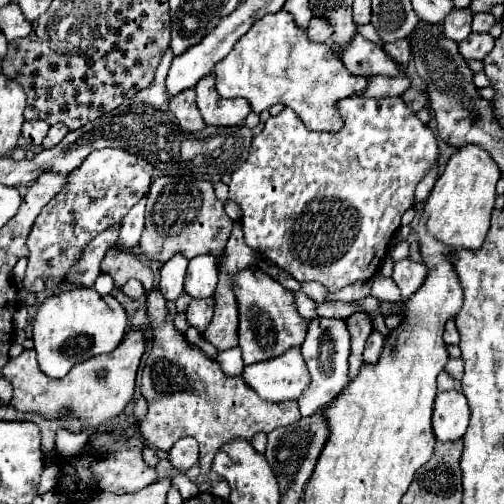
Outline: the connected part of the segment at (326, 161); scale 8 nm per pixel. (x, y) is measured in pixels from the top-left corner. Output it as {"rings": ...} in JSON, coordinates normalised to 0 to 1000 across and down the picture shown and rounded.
{"rings":[[[704,190],[704,194],[688,194],[673,206],[673,222],[681,230],[681,258],[673,262],[621,262],[609,258],[605,246],[593,238],[593,230],[577,218],[565,214],[554,230],[538,230],[522,254],[522,262],[502,274],[498,286],[498,302],[490,321],[462,341],[458,361],[454,361],[454,393],[462,401],[470,401],[482,417],[478,440],[482,440],[482,460],[486,460],[486,480],[506,492],[518,508],[542,516],[554,532],[562,532],[565,540],[573,540],[581,552],[589,552],[593,560],[637,560],[653,571],[653,579],[669,579],[692,563],[704,563],[712,556],[736,556],[748,540],[752,528],[772,496],[772,480],[784,468],[784,460],[796,448],[796,429],[808,413],[815,413],[823,405],[823,369],[839,357],[839,349],[851,341],[851,333],[867,321],[871,313],[871,298],[867,298],[867,278],[863,266],[855,262],[851,250],[843,250],[823,222],[800,202],[800,194],[724,194],[724,190]]]}

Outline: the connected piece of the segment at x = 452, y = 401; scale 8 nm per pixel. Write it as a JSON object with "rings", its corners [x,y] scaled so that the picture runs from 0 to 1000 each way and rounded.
{"rings":[[[871,778],[859,806],[859,861],[875,877],[899,877],[919,869],[931,841],[931,806],[915,778]]]}

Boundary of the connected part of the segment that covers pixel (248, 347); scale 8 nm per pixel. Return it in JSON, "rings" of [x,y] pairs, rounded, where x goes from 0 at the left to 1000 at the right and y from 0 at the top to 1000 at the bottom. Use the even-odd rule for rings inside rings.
{"rings":[[[490,528],[490,536],[466,544],[462,552],[466,595],[474,607],[474,690],[482,698],[486,722],[522,718],[562,702],[581,687],[597,687],[609,663],[609,635],[593,627],[585,611],[581,579],[565,575],[534,544],[518,540],[510,528]]]}

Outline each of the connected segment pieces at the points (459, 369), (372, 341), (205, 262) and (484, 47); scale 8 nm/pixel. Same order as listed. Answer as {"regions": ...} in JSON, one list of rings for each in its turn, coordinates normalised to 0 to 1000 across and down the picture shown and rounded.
{"regions":[[[[891,710],[883,722],[883,734],[891,738],[895,750],[915,750],[919,746],[919,714],[915,710]]],[[[740,655],[736,667],[728,671],[724,679],[724,698],[720,698],[720,710],[728,722],[744,722],[752,714],[752,702],[760,698],[760,667],[756,659]]],[[[419,504],[391,508],[371,528],[371,552],[367,552],[367,583],[379,591],[415,591],[427,579],[431,567],[431,516]]],[[[931,67],[911,83],[911,103],[927,119],[958,119],[974,103],[978,83],[982,79],[970,67]]]]}

